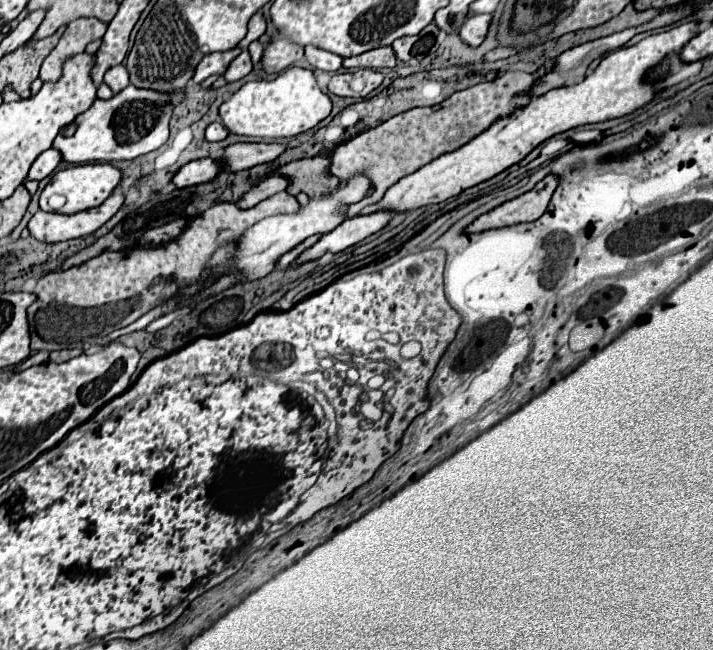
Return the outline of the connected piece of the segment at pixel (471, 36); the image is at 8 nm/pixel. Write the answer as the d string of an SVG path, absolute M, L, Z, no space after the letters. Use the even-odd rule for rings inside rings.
M475 14L467 20L467 24L463 24L461 28L461 40L467 42L469 46L479 46L487 32L489 32L489 26L491 26L491 20L493 20L493 14Z

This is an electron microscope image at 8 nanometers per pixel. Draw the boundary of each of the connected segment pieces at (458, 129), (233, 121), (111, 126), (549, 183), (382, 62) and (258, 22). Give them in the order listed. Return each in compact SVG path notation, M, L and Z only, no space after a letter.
M555 58L545 60L545 64L529 74L529 72L505 72L503 76L495 78L493 82L483 82L477 86L471 86L467 90L455 92L447 100L443 100L437 106L429 108L415 108L403 114L397 114L377 128L371 128L367 132L357 134L355 138L345 142L345 178L355 172L355 168L363 168L363 164L371 164L371 182L375 184L375 192L369 194L359 204L353 204L349 208L349 216L355 216L359 208L365 208L367 204L375 204L375 198L383 196L383 192L399 182L401 178L417 172L421 166L429 164L431 160L439 158L441 154L453 152L455 148L461 148L481 132L485 132L493 122L499 118L511 116L515 110L529 104L531 86L543 78L549 70L553 70L557 64Z
M289 68L283 74L279 74L275 80L247 82L227 102L221 104L219 114L223 118L223 124L213 122L205 132L209 142L225 140L229 132L279 140L279 138L289 138L305 130L311 130L321 120L325 120L331 114L331 100L327 94L321 92L311 70Z
M127 86L109 100L95 100L95 104L75 118L77 132L69 138L57 136L53 148L67 164L91 164L133 160L161 148L169 138L169 118L173 106L183 98L183 92L143 92L141 88Z
M557 174L545 176L527 194L513 198L513 200L497 206L495 210L479 216L467 228L467 232L481 232L481 230L487 230L487 228L503 228L503 226L511 226L511 224L519 224L519 222L533 222L533 220L541 218L543 212L547 210L547 204L551 200L557 184L559 184Z
M389 46L385 48L375 48L371 52L353 56L353 58L345 58L343 60L343 68L373 68L373 70L381 70L381 68L395 68L397 58L393 54L393 50Z
M259 10L257 14L253 14L251 16L251 20L249 20L249 32L247 32L247 36L239 42L239 48L247 48L253 40L259 40L259 36L263 36L265 34L265 18L263 18L263 12Z

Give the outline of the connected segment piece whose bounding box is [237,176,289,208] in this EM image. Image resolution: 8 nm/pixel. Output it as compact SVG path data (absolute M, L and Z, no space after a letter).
M269 176L269 178L265 178L265 180L261 180L257 186L253 186L249 192L245 192L245 194L239 198L237 206L239 206L239 208L251 208L251 206L259 204L261 200L269 198L271 194L285 190L287 184L289 184L289 180L283 180L281 176Z

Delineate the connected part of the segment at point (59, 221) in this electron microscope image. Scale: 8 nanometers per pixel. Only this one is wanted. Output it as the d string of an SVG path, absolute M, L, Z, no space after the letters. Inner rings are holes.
M111 194L105 204L91 210L75 212L75 214L59 214L59 212L43 212L39 210L29 220L29 232L41 242L61 242L71 238L81 238L99 230L105 222L109 222L119 208L123 206L123 194Z

